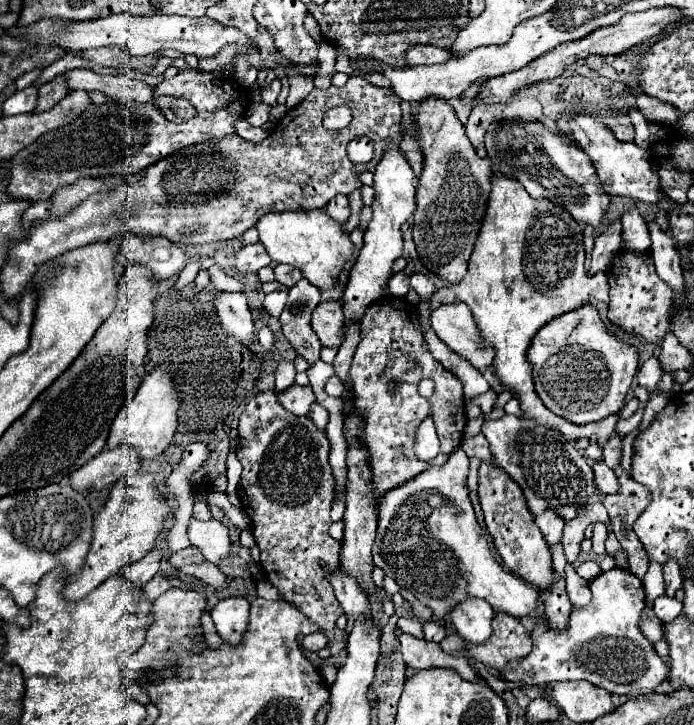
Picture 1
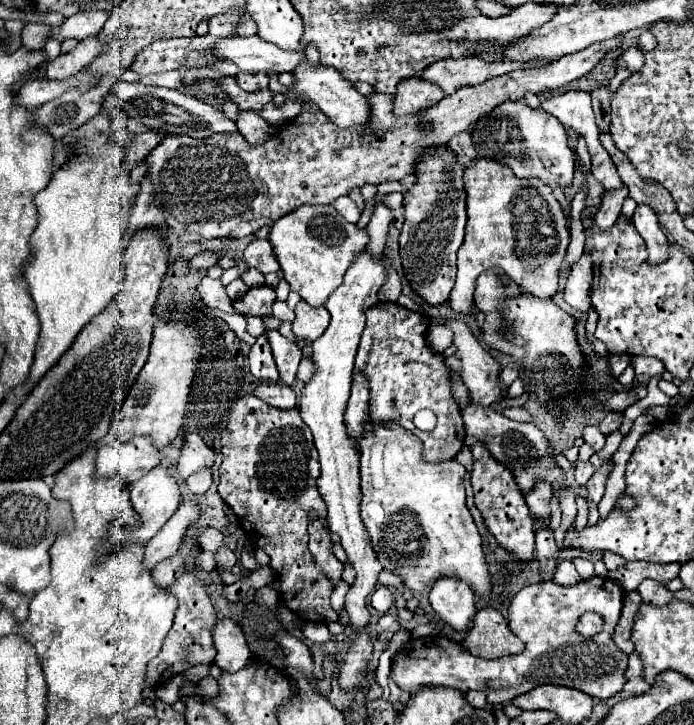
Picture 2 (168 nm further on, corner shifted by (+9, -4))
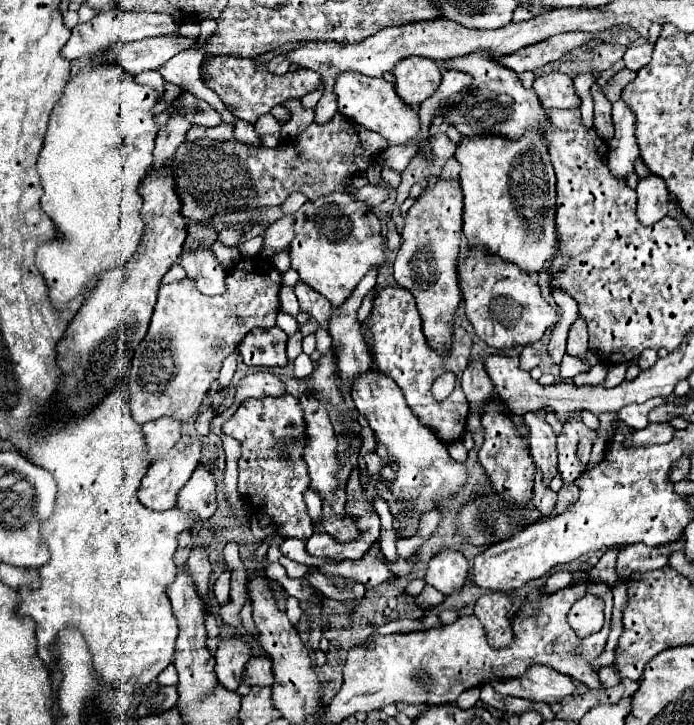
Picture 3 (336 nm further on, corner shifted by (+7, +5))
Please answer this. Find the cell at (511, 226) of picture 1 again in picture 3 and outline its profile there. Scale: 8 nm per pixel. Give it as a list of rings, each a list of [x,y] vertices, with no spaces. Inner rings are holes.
[[[527,130],[519,140],[463,136],[455,158],[461,164],[463,234],[469,244],[483,244],[489,252],[505,256],[523,272],[541,270],[557,254],[555,172],[541,132]]]

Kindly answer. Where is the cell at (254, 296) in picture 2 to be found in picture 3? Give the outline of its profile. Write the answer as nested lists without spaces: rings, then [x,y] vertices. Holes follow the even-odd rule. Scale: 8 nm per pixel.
[[[253,256],[235,262],[225,276],[227,290],[221,296],[205,296],[197,290],[191,278],[159,288],[159,298],[149,324],[147,336],[141,340],[133,354],[133,366],[129,372],[131,388],[131,412],[137,424],[157,420],[161,416],[171,416],[175,420],[187,422],[199,412],[199,406],[213,384],[219,378],[223,360],[239,346],[239,342],[255,328],[275,326],[275,316],[279,312],[279,288],[281,274],[273,268],[269,258]]]

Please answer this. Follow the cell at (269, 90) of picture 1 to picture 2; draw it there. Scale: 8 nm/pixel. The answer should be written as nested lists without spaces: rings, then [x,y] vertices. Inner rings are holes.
[[[241,71],[235,79],[239,81],[239,87],[243,91],[261,91],[261,89],[269,87],[267,73],[247,73],[247,71]]]

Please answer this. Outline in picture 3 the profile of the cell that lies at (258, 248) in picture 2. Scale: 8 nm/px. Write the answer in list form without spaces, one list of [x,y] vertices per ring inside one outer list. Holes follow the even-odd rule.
[[[285,214],[279,222],[271,224],[263,234],[263,238],[265,238],[265,246],[261,256],[271,258],[275,252],[285,250],[293,240],[293,214]]]

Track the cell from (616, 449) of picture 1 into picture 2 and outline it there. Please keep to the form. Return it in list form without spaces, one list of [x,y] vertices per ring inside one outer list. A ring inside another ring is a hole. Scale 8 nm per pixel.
[[[587,425],[583,429],[583,439],[585,443],[589,443],[593,447],[595,453],[599,453],[603,447],[605,447],[605,435],[599,431],[599,427],[593,427],[593,425]]]

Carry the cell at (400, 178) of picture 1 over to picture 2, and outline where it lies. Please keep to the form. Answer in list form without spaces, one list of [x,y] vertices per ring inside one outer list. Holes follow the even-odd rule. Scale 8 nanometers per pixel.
[[[363,249],[359,255],[355,255],[355,263],[345,273],[345,279],[341,287],[327,299],[325,307],[331,313],[331,323],[325,329],[325,333],[311,343],[313,347],[313,361],[315,361],[315,375],[309,383],[303,387],[303,397],[299,401],[299,411],[307,427],[311,429],[315,437],[315,447],[319,451],[319,463],[321,463],[321,477],[317,479],[319,493],[325,499],[327,511],[329,511],[329,529],[335,531],[341,537],[341,545],[347,553],[347,559],[351,567],[355,569],[355,583],[349,587],[345,595],[345,611],[349,615],[349,625],[355,631],[355,637],[349,641],[349,649],[343,655],[337,671],[337,683],[343,689],[343,693],[353,699],[361,683],[367,679],[367,671],[371,667],[371,655],[373,655],[373,639],[367,633],[369,631],[369,609],[367,609],[367,597],[375,591],[377,575],[381,571],[381,565],[371,549],[369,535],[363,527],[363,521],[359,517],[359,501],[361,501],[361,489],[359,489],[359,447],[355,447],[353,441],[347,439],[345,431],[345,405],[349,399],[349,389],[353,381],[353,363],[355,353],[359,345],[361,331],[365,327],[365,311],[375,305],[379,289],[387,281],[387,267],[385,259],[375,259],[373,255],[367,255]]]

